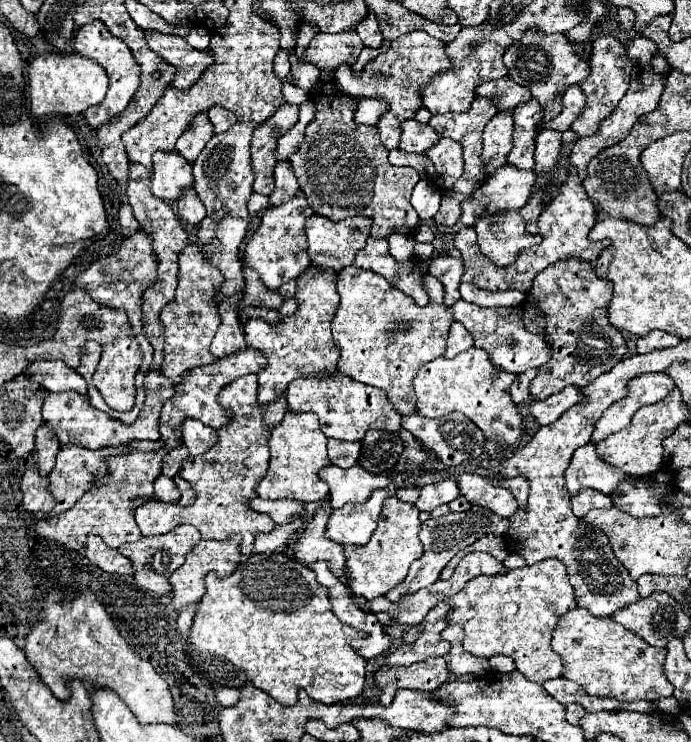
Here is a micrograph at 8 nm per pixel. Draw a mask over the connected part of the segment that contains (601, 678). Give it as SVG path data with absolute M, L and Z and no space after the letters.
M581 607L569 609L559 619L553 631L551 647L563 659L563 675L579 683L589 695L611 695L625 701L655 701L673 697L673 685L663 675L665 649L651 647L647 641L641 641L641 637L637 637L633 631L625 629L611 617L595 617Z

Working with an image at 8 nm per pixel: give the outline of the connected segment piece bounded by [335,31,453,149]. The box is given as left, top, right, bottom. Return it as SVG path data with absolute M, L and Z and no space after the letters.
M411 31L395 39L387 53L377 55L371 59L361 73L355 73L351 65L343 63L335 71L335 83L337 87L347 93L349 97L377 97L383 99L389 107L381 115L377 123L377 131L381 135L381 141L387 149L395 149L401 135L401 121L411 119L415 111L421 107L421 89L441 71L447 71L453 61L445 55L445 43L431 37L425 31Z

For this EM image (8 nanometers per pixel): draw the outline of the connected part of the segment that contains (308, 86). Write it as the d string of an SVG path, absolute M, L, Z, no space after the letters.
M295 49L289 51L289 61L291 61L291 77L293 77L293 85L301 87L305 91L313 91L319 85L321 79L321 71L315 65L303 63L299 61Z

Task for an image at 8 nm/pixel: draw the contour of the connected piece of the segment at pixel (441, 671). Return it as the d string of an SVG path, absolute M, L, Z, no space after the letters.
M429 657L409 667L379 669L375 673L375 681L383 687L379 703L389 705L397 689L435 691L443 685L443 681L447 681L447 677L449 677L449 669L443 657Z

